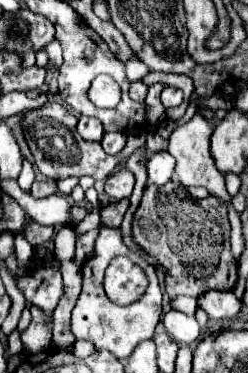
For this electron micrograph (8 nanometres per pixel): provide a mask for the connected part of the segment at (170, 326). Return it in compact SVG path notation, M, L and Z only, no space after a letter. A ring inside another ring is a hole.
M168 311L162 319L166 333L178 343L178 345L188 345L198 339L198 323L194 317L188 317L180 311Z

